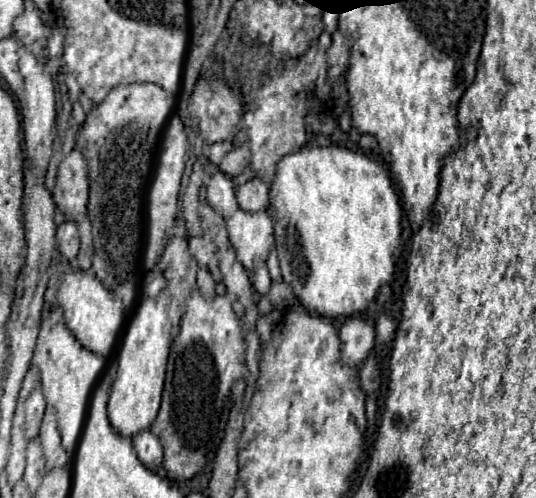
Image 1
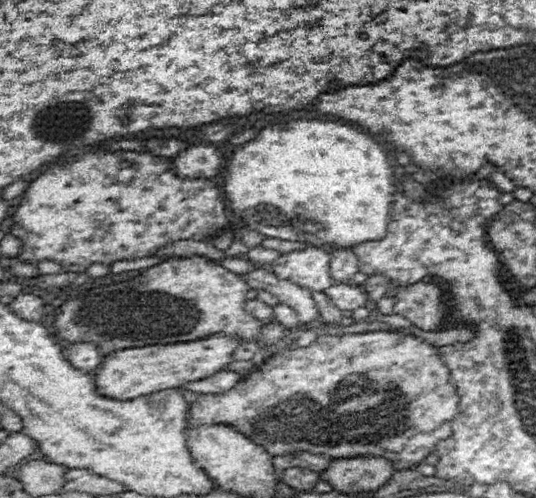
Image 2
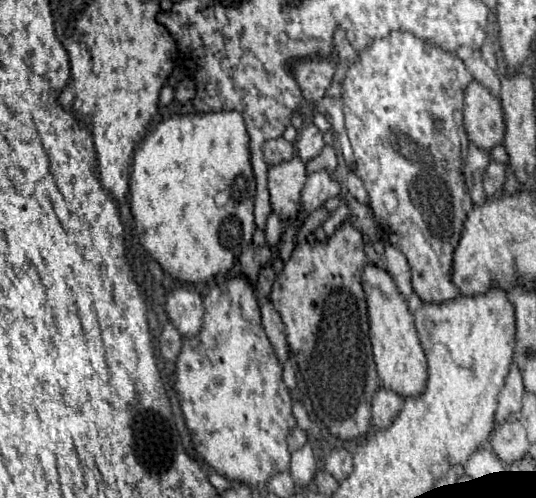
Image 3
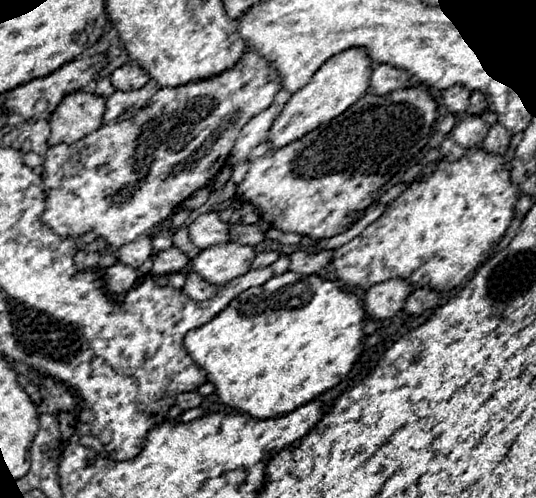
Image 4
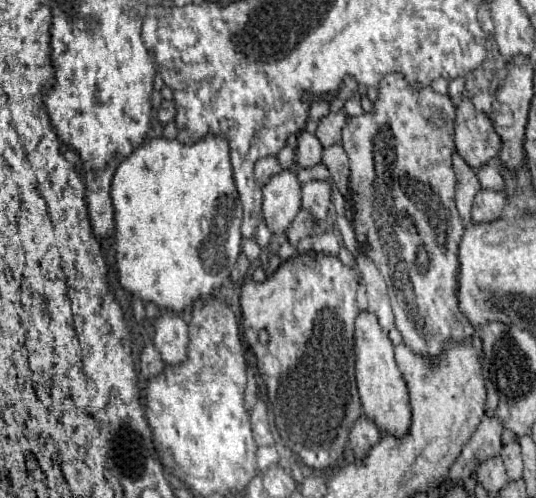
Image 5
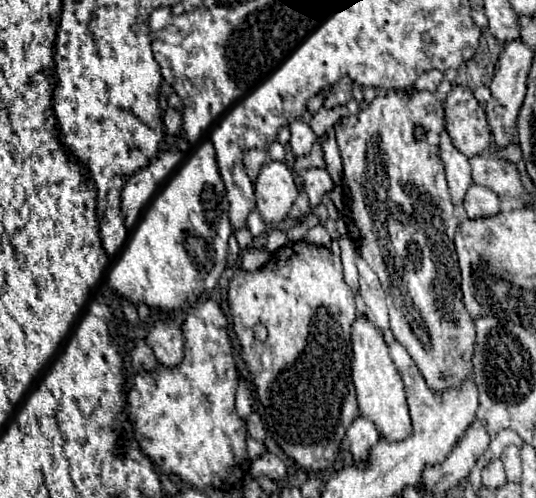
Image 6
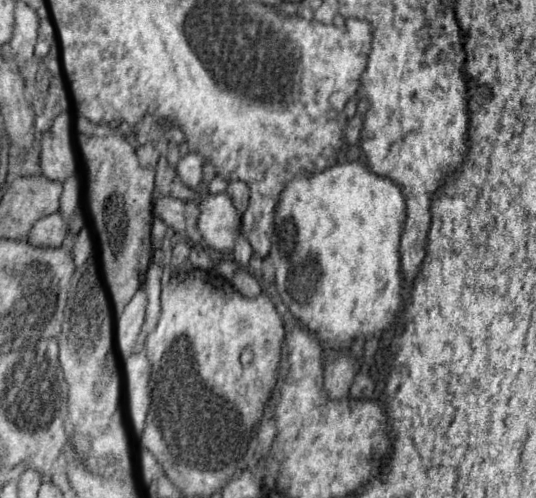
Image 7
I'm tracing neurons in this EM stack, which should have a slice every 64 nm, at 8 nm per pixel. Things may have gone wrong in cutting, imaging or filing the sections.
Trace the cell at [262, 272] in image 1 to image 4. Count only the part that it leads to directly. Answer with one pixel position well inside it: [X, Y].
[263, 259]

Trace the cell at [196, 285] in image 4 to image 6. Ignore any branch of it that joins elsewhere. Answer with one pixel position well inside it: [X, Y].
[255, 159]

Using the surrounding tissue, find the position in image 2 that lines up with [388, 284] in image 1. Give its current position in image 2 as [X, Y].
[261, 132]

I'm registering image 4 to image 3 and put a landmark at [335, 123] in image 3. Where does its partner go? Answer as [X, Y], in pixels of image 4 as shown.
[149, 246]

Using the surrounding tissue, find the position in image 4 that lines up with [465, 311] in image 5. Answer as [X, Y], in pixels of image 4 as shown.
[231, 46]

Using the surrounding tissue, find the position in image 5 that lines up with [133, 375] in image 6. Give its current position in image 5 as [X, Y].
[142, 382]

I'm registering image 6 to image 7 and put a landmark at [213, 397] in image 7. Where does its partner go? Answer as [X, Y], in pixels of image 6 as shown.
[294, 370]

